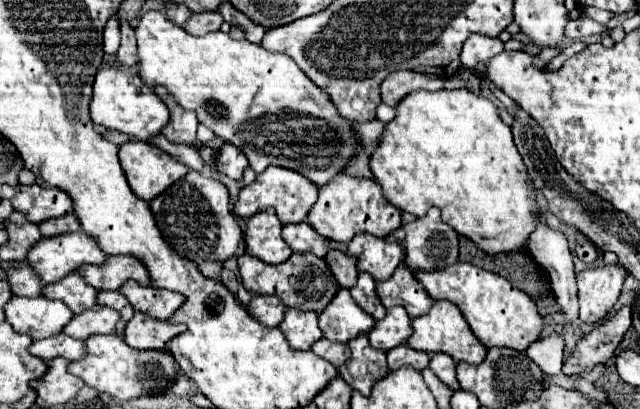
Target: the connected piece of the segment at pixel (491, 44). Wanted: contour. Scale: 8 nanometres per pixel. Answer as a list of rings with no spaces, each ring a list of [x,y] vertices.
[[[471,34],[465,44],[463,44],[463,52],[461,52],[461,64],[465,68],[469,68],[473,74],[477,74],[479,78],[485,80],[483,76],[483,64],[499,54],[503,50],[503,42],[499,38],[487,38],[485,34]]]

